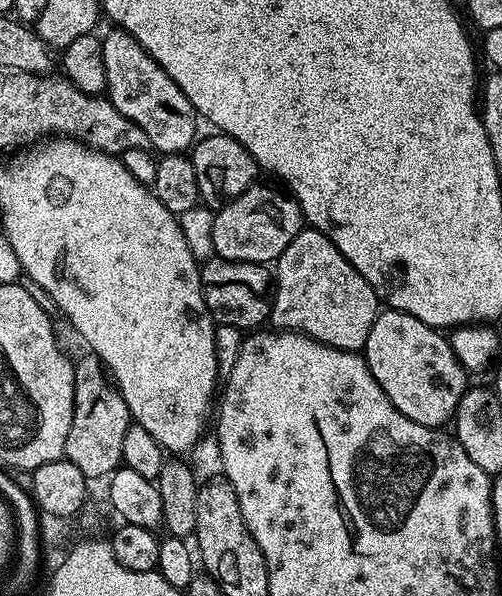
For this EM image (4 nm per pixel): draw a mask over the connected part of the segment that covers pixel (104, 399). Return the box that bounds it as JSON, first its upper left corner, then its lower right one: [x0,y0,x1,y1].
[65,352,133,480]

